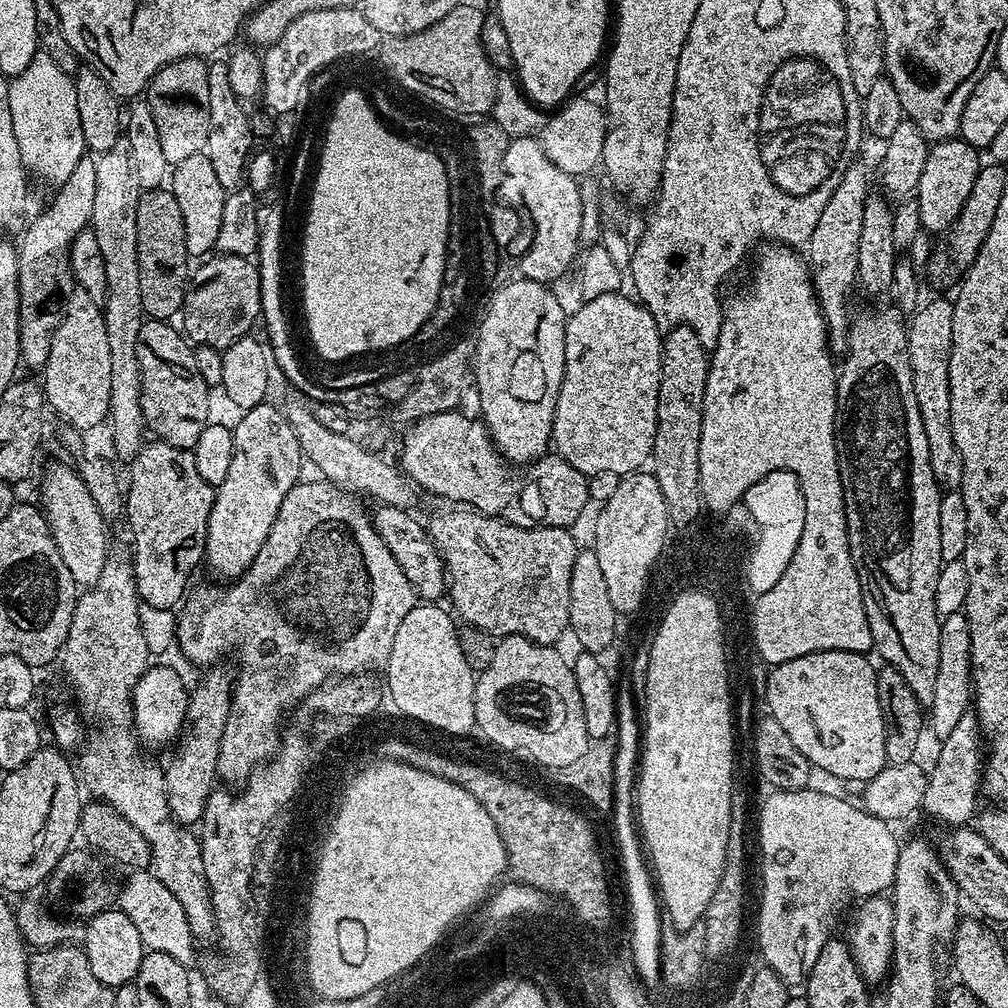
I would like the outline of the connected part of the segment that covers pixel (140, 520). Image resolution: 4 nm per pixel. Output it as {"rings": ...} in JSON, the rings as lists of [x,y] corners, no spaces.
{"rings":[[[153,439],[152,444],[145,443],[135,456],[131,457],[130,464],[132,469],[128,472],[128,480],[126,476],[126,521],[132,527],[132,540],[136,543],[134,547],[134,574],[136,575],[136,592],[140,595],[141,604],[149,604],[150,606],[158,606],[158,610],[166,610],[167,608],[175,609],[176,603],[184,596],[184,591],[188,588],[188,579],[192,576],[192,571],[196,567],[201,567],[204,560],[204,539],[206,538],[206,530],[208,529],[208,519],[210,518],[210,510],[214,506],[214,498],[216,497],[216,488],[206,482],[206,478],[202,478],[202,474],[198,474],[198,462],[194,462],[194,454],[186,448],[178,446],[170,446],[165,440]]]}

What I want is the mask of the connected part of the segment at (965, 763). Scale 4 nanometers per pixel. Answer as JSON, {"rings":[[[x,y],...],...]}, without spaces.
{"rings":[[[971,711],[962,714],[958,726],[939,741],[940,749],[936,752],[936,761],[927,769],[926,798],[922,809],[923,815],[933,816],[944,824],[964,826],[977,815],[976,795],[982,792],[982,773],[986,759],[982,747],[980,723]]]}

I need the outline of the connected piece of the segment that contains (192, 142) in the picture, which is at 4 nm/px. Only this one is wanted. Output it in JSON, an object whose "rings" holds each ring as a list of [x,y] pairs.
{"rings":[[[187,56],[158,70],[146,89],[146,103],[169,165],[186,162],[186,158],[207,149],[210,134],[210,82],[208,64],[201,57]]]}

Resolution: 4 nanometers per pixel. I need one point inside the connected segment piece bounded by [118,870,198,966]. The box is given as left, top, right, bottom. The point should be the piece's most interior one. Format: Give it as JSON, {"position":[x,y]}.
{"position":[161,923]}

